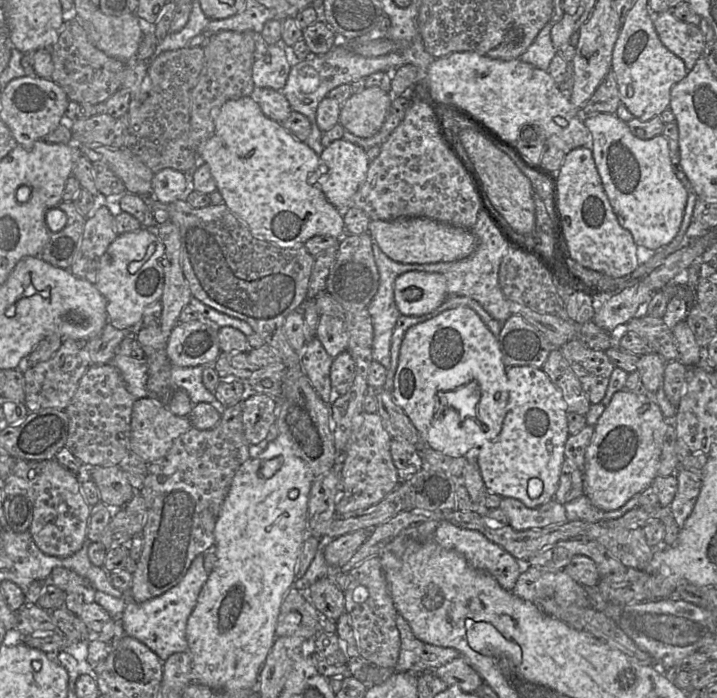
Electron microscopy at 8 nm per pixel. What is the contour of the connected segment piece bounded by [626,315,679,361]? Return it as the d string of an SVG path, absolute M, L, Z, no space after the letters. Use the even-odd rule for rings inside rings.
M648 315L641 318L633 317L626 324L626 329L647 340L654 352L665 361L679 361L679 352L674 335L661 318Z

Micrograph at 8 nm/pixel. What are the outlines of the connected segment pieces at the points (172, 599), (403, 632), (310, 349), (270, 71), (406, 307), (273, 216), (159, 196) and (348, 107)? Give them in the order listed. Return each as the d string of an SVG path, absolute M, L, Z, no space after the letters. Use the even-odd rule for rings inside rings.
M198 555L181 581L160 596L138 603L132 599L129 593L125 593L127 594L127 603L120 619L124 634L144 643L162 661L174 653L187 652L186 626L188 618L197 604L198 596L208 577L209 573L204 568L204 555Z
M399 613L396 615L396 625L401 644L395 672L410 672L418 675L433 671L461 656L454 648L441 647L418 639Z
M314 337L307 341L300 352L300 360L314 389L322 401L329 405L335 395L330 380L333 358L326 352L321 342Z
M283 43L268 45L266 53L255 59L252 67L252 79L255 87L282 90L291 67Z
M407 271L394 282L395 304L402 315L421 316L431 313L448 296L446 278L438 272Z
M251 96L225 102L215 118L213 135L200 146L199 163L207 163L224 204L243 221L251 234L281 248L304 246L313 236L343 238L346 233L343 217L325 197L318 185L308 182L310 173L319 173L320 156L306 142L296 140L282 126L269 119Z
M164 168L155 173L152 179L152 193L154 198L164 204L183 199L195 191L192 187L190 175L172 168Z
M379 87L365 88L361 93L352 94L341 106L339 123L346 131L361 138L369 138L382 127L391 105L392 93Z

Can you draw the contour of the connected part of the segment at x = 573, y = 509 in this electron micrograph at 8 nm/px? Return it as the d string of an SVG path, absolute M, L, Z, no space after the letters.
M582 495L577 499L564 504L563 506L566 510L567 522L598 522L618 519L626 514L628 511L634 509L637 505L638 495L635 495L619 509L605 512L596 508L585 495Z

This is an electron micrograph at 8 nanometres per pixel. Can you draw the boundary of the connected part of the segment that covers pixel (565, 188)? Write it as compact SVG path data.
M583 146L571 150L565 155L561 168L556 173L558 206L565 237L565 256L586 269L603 273L612 278L630 276L639 266L637 260L638 246L634 242L632 234L618 222L603 188L591 148Z

